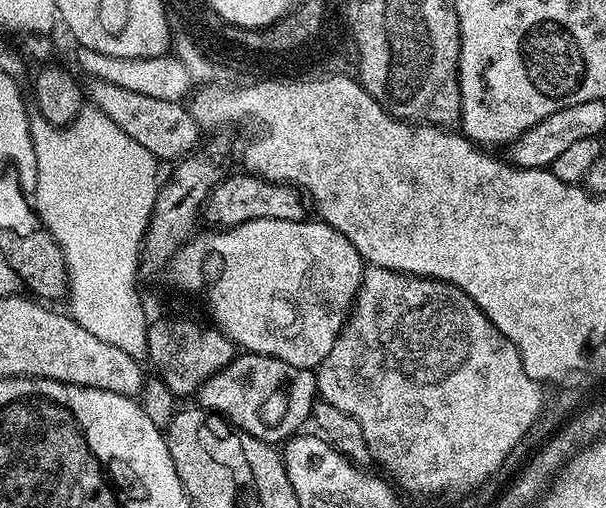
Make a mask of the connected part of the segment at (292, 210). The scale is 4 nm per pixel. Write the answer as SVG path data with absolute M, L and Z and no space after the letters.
M255 174L244 176L225 175L216 189L208 196L208 202L202 209L202 216L209 220L209 225L221 228L236 228L242 222L250 222L254 218L278 218L279 220L303 220L306 200L297 189L290 184L276 184L272 180L263 180Z

